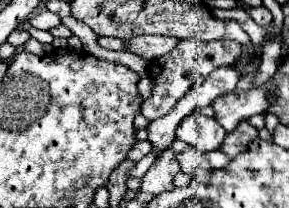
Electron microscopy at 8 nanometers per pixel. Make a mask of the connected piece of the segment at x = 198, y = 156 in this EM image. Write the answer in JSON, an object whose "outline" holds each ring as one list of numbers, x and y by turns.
{"outline":[[193,148,177,154,177,160,181,164,181,170,187,172,189,176,193,176,193,172,199,168,211,168,204,155,199,150,193,150]]}

